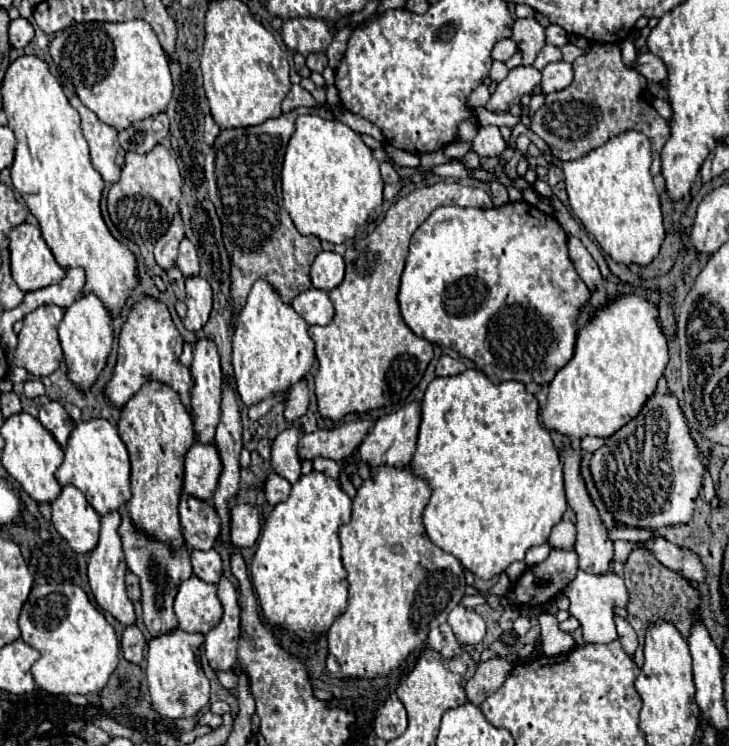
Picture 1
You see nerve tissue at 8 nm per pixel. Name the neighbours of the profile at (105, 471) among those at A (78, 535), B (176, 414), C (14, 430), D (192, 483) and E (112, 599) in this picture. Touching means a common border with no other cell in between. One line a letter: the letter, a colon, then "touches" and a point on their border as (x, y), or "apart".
A: touches (84, 496)
B: touches (129, 465)
C: touches (58, 467)
D: apart
E: touches (110, 511)

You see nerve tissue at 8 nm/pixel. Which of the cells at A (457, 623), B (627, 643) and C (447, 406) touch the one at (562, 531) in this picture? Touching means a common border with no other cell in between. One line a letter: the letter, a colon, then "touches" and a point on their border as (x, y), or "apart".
A: apart
B: apart
C: touches (552, 528)

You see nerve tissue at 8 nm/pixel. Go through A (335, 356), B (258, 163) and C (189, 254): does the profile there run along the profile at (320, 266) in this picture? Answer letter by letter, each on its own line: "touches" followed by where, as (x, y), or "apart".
A: touches (343, 273)
B: touches (310, 268)
C: apart

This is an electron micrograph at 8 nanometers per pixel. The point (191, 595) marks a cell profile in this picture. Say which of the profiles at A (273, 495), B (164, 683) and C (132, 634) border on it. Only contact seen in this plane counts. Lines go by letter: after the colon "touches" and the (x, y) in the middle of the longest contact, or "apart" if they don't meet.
A: apart
B: touches (191, 632)
C: apart

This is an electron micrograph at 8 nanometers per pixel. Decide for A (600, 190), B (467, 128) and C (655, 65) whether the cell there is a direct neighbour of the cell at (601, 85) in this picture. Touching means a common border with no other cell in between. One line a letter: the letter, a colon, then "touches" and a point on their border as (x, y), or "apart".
A: touches (615, 136)
B: apart
C: touches (640, 74)

